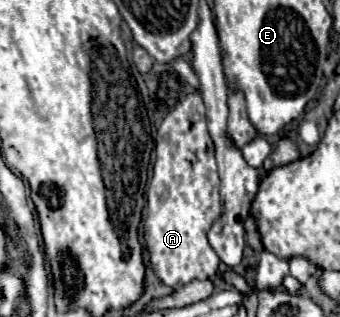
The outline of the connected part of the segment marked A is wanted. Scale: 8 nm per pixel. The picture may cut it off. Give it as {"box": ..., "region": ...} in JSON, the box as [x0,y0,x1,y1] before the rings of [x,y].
{"box":[144,91,220,289],"region":[[[198,91],[190,93],[182,103],[178,103],[162,121],[158,137],[154,137],[156,159],[153,164],[153,177],[148,184],[145,198],[148,219],[144,221],[146,245],[150,251],[150,261],[164,285],[174,289],[190,283],[192,279],[212,279],[218,271],[220,257],[208,243],[208,229],[220,219],[220,179],[214,157],[214,143],[206,129],[206,107]]]}

